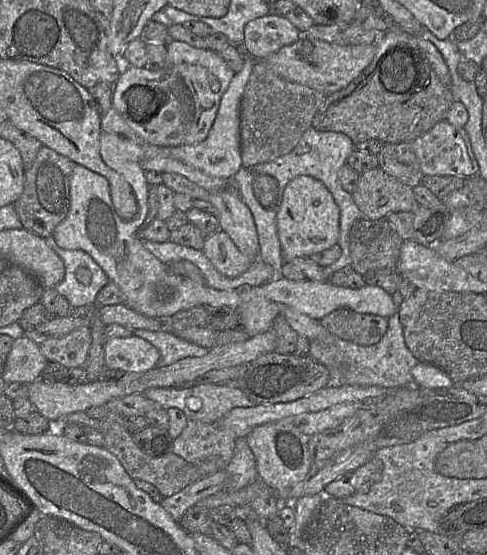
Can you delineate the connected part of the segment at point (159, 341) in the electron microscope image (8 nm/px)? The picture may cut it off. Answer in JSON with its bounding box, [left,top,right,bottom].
[134,329,209,367]

